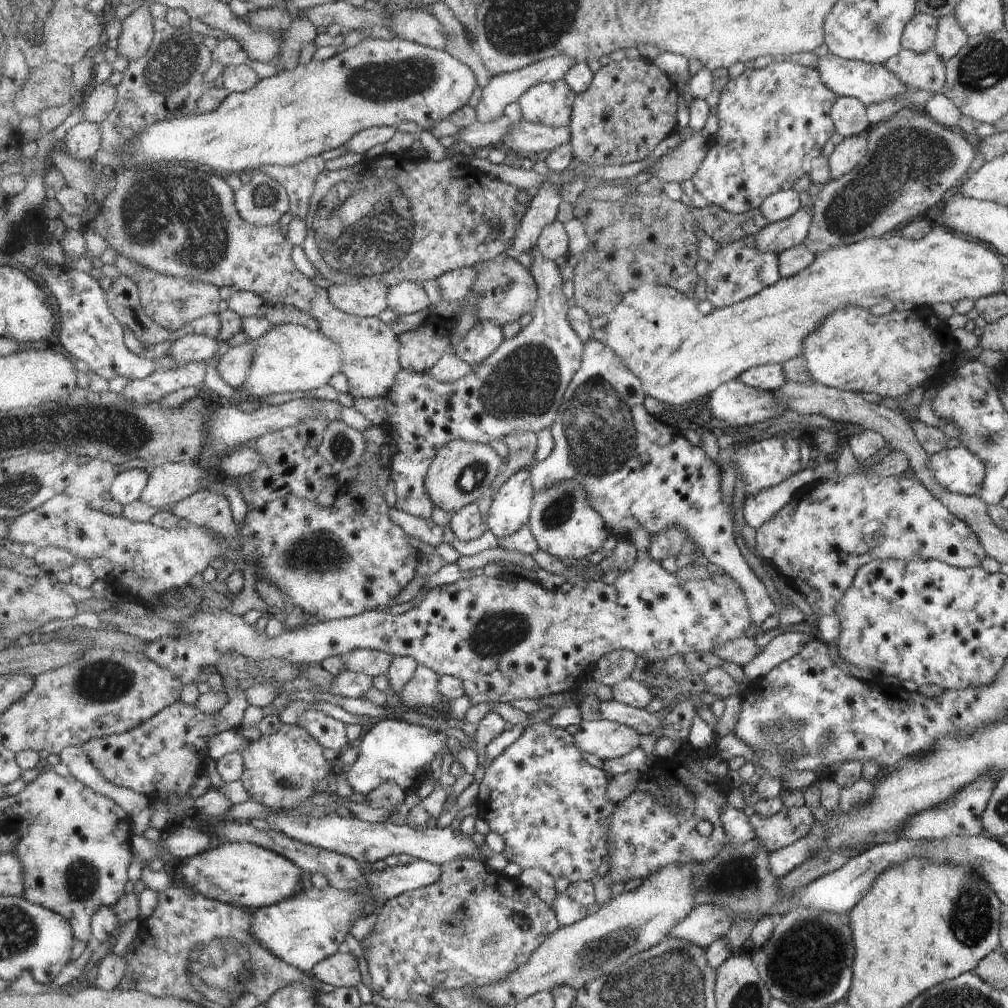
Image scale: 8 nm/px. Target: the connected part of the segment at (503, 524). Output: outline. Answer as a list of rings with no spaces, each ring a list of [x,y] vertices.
[[[525,469],[510,476],[499,488],[487,519],[497,539],[513,536],[523,526],[528,526],[535,495],[532,471]]]

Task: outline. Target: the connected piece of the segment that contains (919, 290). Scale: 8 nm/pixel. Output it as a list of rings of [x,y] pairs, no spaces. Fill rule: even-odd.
[[[933,225],[929,234],[921,240],[905,240],[892,232],[880,238],[863,240],[837,248],[829,248],[813,258],[800,273],[789,278],[780,278],[771,286],[745,300],[715,309],[697,326],[691,340],[687,342],[664,369],[645,374],[645,394],[661,400],[668,409],[687,410],[697,398],[708,396],[719,385],[737,380],[747,369],[766,364],[783,364],[790,358],[801,356],[801,342],[821,326],[821,320],[833,314],[841,306],[857,306],[868,310],[871,306],[887,299],[894,304],[905,302],[912,306],[932,306],[936,302],[975,301],[983,296],[1003,293],[1004,260],[989,252],[979,243],[968,242],[963,236],[944,226]]]

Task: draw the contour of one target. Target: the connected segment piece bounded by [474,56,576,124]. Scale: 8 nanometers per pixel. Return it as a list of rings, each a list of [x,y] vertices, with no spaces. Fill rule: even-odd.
[[[558,56],[557,58],[547,58],[541,62],[526,66],[524,69],[513,71],[491,77],[489,86],[483,89],[482,97],[478,105],[474,108],[476,112],[476,120],[487,124],[488,122],[497,122],[499,118],[505,116],[505,108],[509,104],[518,103],[519,99],[527,90],[531,90],[533,86],[543,83],[552,83],[565,78],[565,74],[569,72],[576,60],[569,56]]]

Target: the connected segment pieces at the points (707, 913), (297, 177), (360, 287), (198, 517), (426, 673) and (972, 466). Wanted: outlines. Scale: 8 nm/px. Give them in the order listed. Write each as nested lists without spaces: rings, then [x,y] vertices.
[[[701,904],[677,928],[669,934],[671,938],[685,938],[697,946],[707,947],[713,940],[724,936],[729,930],[733,918],[725,912],[723,906]]]
[[[319,155],[293,166],[263,166],[259,172],[268,174],[285,186],[290,196],[291,214],[304,219],[311,208],[317,178],[321,172],[327,170],[325,162]]]
[[[358,278],[356,283],[328,286],[329,300],[341,312],[356,317],[376,317],[389,308],[389,290],[379,278]]]
[[[198,492],[185,500],[173,504],[168,510],[178,516],[185,518],[189,524],[211,528],[228,540],[231,549],[238,545],[241,538],[237,532],[237,524],[231,514],[231,502],[222,493]]]
[[[419,664],[413,680],[401,692],[400,699],[409,709],[424,710],[427,707],[442,708],[445,710],[441,692],[439,692],[440,675],[428,666]]]
[[[959,444],[953,449],[943,449],[937,454],[931,454],[929,460],[929,472],[939,486],[943,486],[947,492],[976,497],[981,490],[981,482],[985,472],[983,465],[977,456]]]

